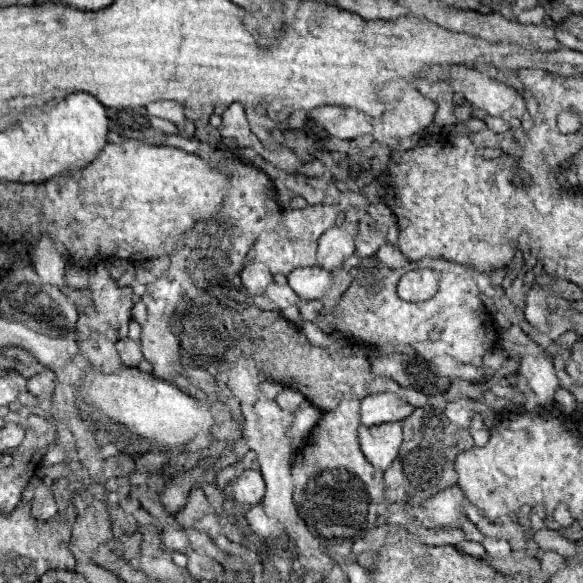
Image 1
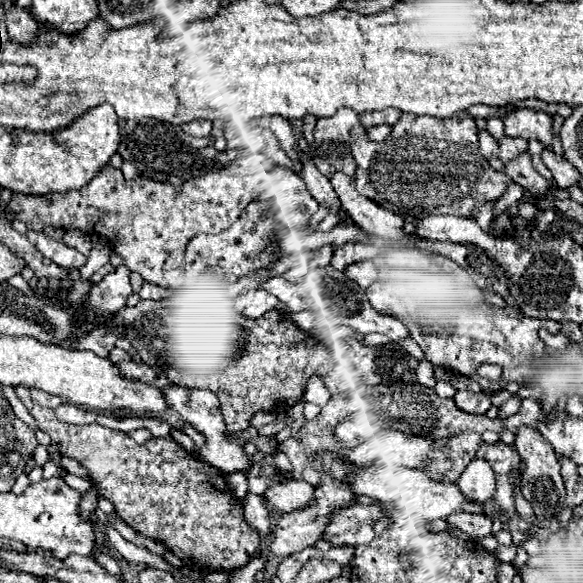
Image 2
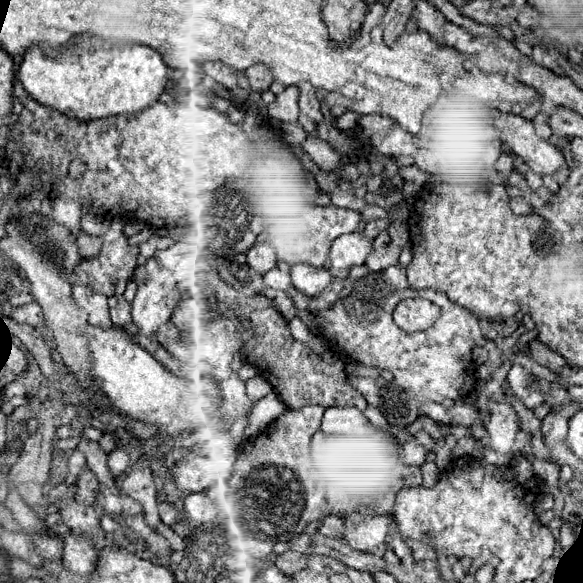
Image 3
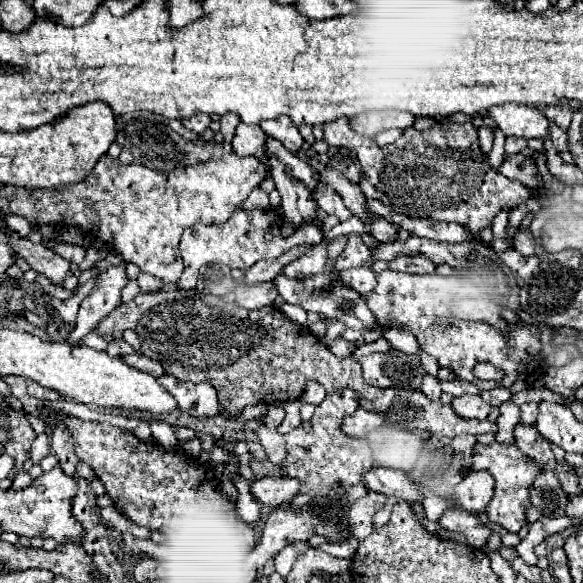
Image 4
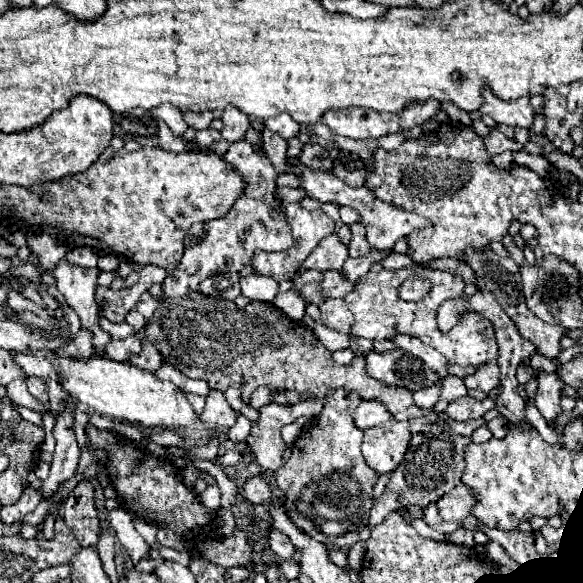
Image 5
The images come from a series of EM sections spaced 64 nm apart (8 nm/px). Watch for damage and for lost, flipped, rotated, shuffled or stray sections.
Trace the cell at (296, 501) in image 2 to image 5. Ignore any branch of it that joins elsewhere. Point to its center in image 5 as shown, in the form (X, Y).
(257, 489)

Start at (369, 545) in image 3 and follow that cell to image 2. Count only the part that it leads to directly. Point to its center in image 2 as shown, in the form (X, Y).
(479, 482)

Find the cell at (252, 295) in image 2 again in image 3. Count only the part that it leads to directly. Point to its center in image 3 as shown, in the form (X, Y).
(262, 257)

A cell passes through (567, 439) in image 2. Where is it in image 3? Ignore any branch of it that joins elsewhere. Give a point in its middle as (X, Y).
(500, 418)

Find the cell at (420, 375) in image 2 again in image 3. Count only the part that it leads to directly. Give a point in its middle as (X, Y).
(372, 414)

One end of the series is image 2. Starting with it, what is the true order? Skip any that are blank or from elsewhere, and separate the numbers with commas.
2, 4, 5, 1, 3

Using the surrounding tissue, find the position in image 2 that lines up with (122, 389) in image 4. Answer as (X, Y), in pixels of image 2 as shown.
(125, 394)

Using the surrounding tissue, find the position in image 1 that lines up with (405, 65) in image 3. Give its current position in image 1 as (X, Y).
(337, 49)

